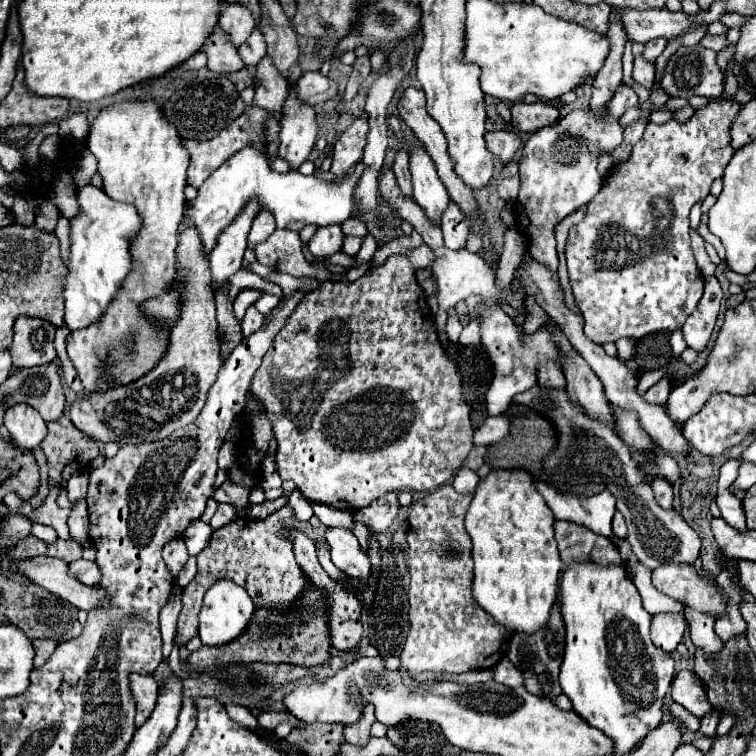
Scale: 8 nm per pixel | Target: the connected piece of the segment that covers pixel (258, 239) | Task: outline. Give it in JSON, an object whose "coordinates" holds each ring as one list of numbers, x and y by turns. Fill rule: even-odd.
{"coordinates":[[262,209,256,219,254,219,254,225,252,225,252,231,248,235,248,249,246,249,246,255,244,255,244,265,248,263,254,263,254,255,252,255,252,247,256,243,262,243,264,239,268,239,268,235,272,235,272,231,276,229,276,223,274,223,274,215,272,211,268,209]]}

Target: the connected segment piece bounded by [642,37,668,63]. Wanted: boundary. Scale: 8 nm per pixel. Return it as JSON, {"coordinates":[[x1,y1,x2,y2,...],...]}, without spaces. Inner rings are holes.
{"coordinates":[[658,37,658,39,654,39,654,41,648,41,646,43,646,51,644,51,644,55,642,57,646,57,646,61,656,61,656,57,664,51,664,47,666,47,666,39,664,37]]}

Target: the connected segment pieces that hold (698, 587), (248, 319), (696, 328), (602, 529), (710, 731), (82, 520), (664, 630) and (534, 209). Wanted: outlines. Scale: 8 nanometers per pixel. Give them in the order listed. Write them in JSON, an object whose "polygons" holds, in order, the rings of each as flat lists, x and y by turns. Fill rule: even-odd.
{"polygons":[[[664,563,660,565,658,569,652,571,652,583,658,591,662,591,664,595,688,605,688,607,696,607,704,613,710,613,710,615,720,615,724,609,726,609,726,601,720,597,716,585,714,585,714,579,712,577,698,577,696,569,694,567,686,567,686,563]],[[252,305,252,307,248,307,248,311,246,311,246,315,244,315,244,319,242,319,242,335,244,337,248,337,248,335,252,335,252,333,256,333,258,329,260,329,260,325,264,323,264,317,262,317,262,313]],[[706,277,704,295,702,295,696,311,686,319,686,323,682,327,688,347,694,349,696,353,704,351,712,337,712,331,716,327,716,319,720,313,720,301,722,301,722,289,718,285,718,279]],[[536,481,546,505,552,509,556,519,564,519,590,529,596,535,612,537,612,515,616,511,616,499,610,491,602,491,588,499,580,499,572,493,560,493,546,483]],[[712,707,710,713,706,713,706,717,700,721,700,733,702,733,702,735,710,735,710,737,714,737,714,735,716,735,716,727,718,727,720,717,722,717,722,711]],[[80,497,78,501,74,501,72,511,68,515,68,527,70,527,70,535,78,545,86,545,88,543,88,509,86,509,86,497]],[[656,613,652,617,652,643,662,651,674,651,682,641,682,635,688,631,686,619,682,613]],[[620,85,604,117,596,117,590,111,570,111,552,127,536,131,522,147,522,155,518,161,522,187,516,203,520,221,516,221,516,225,528,239,530,255,548,263,552,271,558,269,554,229,564,217,578,211,600,191,602,183,596,171,598,157,602,151,612,153,622,143,624,129,618,123,618,117,636,103,636,91,628,85]]]}

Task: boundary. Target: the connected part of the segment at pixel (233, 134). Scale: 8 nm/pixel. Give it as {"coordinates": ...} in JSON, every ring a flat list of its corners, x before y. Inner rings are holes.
{"coordinates":[[246,107,246,111,238,117,238,119,234,119,224,131,220,131,214,139,210,139,210,141,182,141,184,143,184,149,188,151,188,155,190,155,190,165,188,165,188,185,192,185,192,187,200,187,210,175,212,175,212,171,216,171,228,157,232,157,236,151,240,151,242,147,246,147,246,145,252,145,252,147,256,147,256,149,260,149,260,151,264,151,264,139,262,139,262,135,264,135,264,123,266,123,266,119,268,119,268,115,264,115,264,111,260,111,258,107]]}

